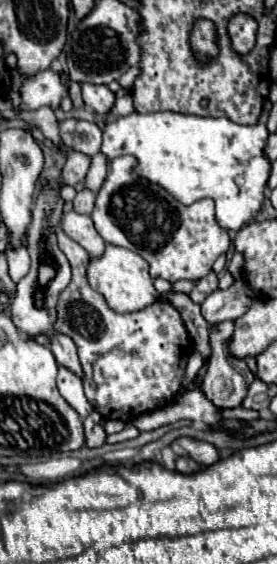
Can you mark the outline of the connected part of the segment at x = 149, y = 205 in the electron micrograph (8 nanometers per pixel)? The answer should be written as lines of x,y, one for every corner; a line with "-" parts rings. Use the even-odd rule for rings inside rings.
116,157
110,173
96,197
92,221
106,243
130,249
144,257
150,265
150,277
162,277
170,283
180,279
202,279
212,271
218,255
230,247
228,231
218,227
212,201
196,201
190,207
180,205
170,193
158,185
144,181
132,173
134,157

